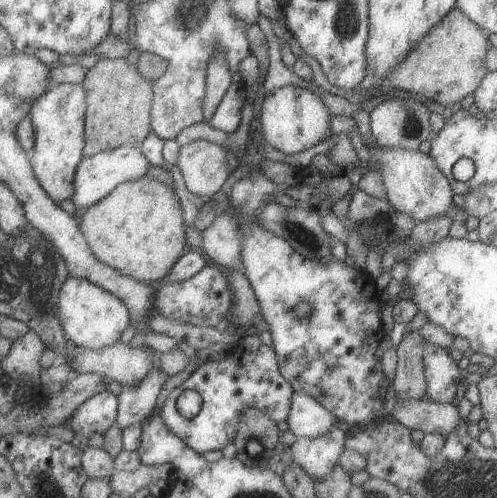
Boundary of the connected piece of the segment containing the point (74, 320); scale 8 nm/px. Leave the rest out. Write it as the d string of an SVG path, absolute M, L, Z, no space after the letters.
M69 277L63 284L59 297L59 320L63 324L67 338L74 346L83 349L97 350L104 346L111 346L119 341L121 332L130 322L126 305L110 291L103 290L95 283L79 277Z

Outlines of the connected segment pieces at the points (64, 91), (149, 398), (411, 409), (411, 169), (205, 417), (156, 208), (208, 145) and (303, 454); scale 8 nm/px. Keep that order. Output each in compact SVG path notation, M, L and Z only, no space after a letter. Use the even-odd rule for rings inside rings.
M63 83L45 92L33 106L31 116L37 132L35 154L31 157L38 182L41 182L47 194L59 204L73 200L75 194L75 176L81 150L84 147L85 89L82 84Z
M150 368L137 386L122 386L118 398L118 416L115 424L125 430L127 426L148 418L155 406L157 394L168 376L157 368Z
M431 399L396 401L391 417L410 431L421 430L424 434L438 434L443 438L449 436L461 420L455 403L437 404Z
M376 143L370 148L371 160L379 162L378 172L383 178L388 204L395 211L409 216L415 223L449 216L465 222L468 214L464 209L458 209L452 202L454 192L436 162L420 151L401 150L401 148L379 148Z
M260 344L255 352L245 352L240 345L234 345L229 356L225 354L219 360L205 361L195 367L188 378L169 392L158 414L167 430L179 436L189 448L203 454L209 450L221 450L233 440L239 416L249 406L261 410L273 422L287 420L292 392L289 383L279 374L277 359L271 347ZM183 390L193 390L201 396L201 410L193 418L179 416L175 408L175 398Z
M147 175L122 182L115 186L105 198L94 205L81 210L78 215L79 230L82 231L86 244L91 248L91 254L126 277L137 281L153 283L161 280L183 253L188 250L185 243L185 222L181 216L181 207L175 195L171 182L158 182Z
M203 139L180 145L175 165L189 193L206 199L219 191L229 176L225 152L221 145Z
M335 427L317 438L297 437L290 446L292 460L312 482L325 478L338 465L339 455L344 451L345 432Z

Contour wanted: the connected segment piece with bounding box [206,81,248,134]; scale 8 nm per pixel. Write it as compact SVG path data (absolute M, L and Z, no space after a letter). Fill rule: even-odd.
M241 81L230 83L215 107L211 120L206 123L211 128L222 130L227 134L235 132L241 118L241 106L247 94L248 91Z

